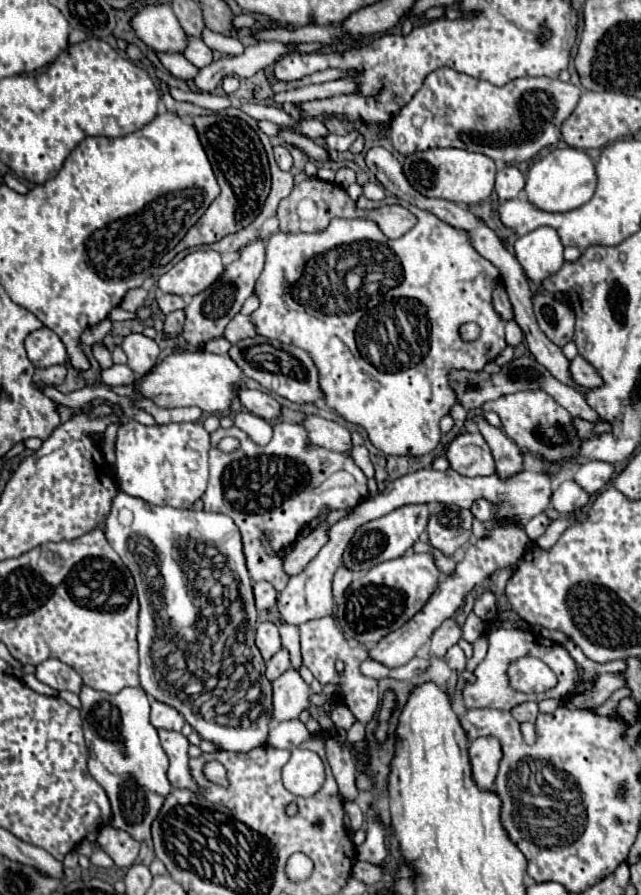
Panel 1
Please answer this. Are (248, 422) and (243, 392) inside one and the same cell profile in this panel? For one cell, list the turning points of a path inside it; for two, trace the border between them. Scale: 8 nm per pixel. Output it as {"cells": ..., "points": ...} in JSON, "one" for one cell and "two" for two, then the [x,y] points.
{"cells":"two","points":[[245,409],[250,411],[250,413],[254,413],[254,415],[258,415],[258,417],[263,417],[264,419],[267,419],[269,422],[273,423]]}

